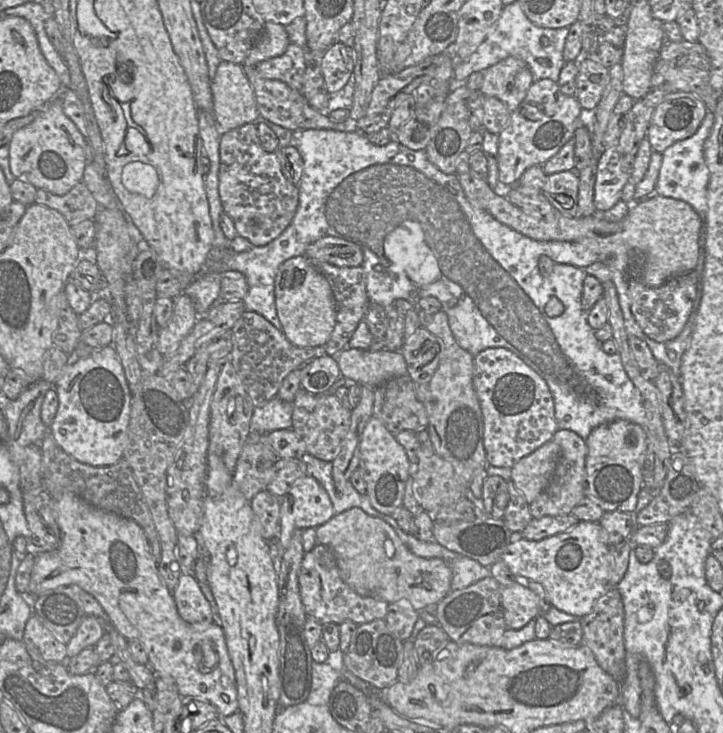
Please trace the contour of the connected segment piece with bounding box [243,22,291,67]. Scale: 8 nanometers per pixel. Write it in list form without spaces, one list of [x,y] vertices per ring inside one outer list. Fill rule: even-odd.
[[[265,22],[258,42],[249,50],[243,65],[256,67],[259,63],[283,55],[291,41],[285,26]]]

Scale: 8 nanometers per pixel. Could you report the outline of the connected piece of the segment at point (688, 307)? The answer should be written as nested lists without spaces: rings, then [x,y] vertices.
[[[696,271],[676,275],[659,287],[649,287],[640,280],[627,279],[627,287],[631,311],[636,322],[649,338],[657,342],[671,341],[677,337],[686,324],[695,318],[701,299],[701,283],[697,281]]]

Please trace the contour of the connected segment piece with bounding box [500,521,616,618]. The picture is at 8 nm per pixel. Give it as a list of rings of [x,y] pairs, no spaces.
[[[579,521],[571,530],[539,541],[525,539],[515,534],[515,540],[508,545],[500,560],[517,578],[526,578],[540,583],[552,606],[578,618],[589,614],[597,600],[610,588],[616,588],[610,587],[612,554],[605,538],[605,532],[598,522]]]

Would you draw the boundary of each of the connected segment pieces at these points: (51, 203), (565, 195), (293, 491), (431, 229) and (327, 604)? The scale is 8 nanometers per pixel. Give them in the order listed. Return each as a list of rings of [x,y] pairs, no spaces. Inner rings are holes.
[[[82,182],[63,195],[37,188],[35,203],[59,211],[70,224],[94,219],[100,207],[91,191]]]
[[[542,166],[528,168],[517,185],[539,190],[560,213],[580,218],[577,205],[579,177],[574,170],[547,175]]]
[[[312,476],[297,479],[289,491],[280,497],[280,544],[283,552],[288,547],[294,528],[317,528],[335,515],[331,499],[324,487]]]
[[[197,109],[197,119],[199,135],[203,143],[203,150],[210,162],[209,170],[206,172],[204,177],[204,186],[210,206],[210,215],[214,229],[214,248],[211,250],[208,263],[210,264],[211,271],[225,272],[234,270],[245,276],[248,284],[248,292],[242,302],[246,310],[262,315],[281,331],[282,325],[277,316],[274,292],[274,282],[278,268],[283,262],[290,258],[304,256],[307,247],[320,238],[325,236],[342,238],[358,245],[363,251],[363,262],[361,267],[366,275],[366,291],[368,298],[372,303],[381,305],[386,311],[387,307],[389,305],[393,305],[394,301],[398,298],[403,298],[416,306],[417,302],[423,297],[436,297],[442,305],[441,310],[448,316],[449,327],[457,343],[463,349],[467,350],[472,356],[477,355],[479,352],[487,348],[506,348],[520,357],[546,381],[553,396],[555,419],[559,429],[573,431],[584,440],[596,427],[615,420],[630,421],[645,429],[647,418],[639,391],[625,372],[620,355],[618,353],[607,354],[602,350],[601,342],[596,338],[595,330],[588,324],[587,312],[582,307],[581,297],[583,281],[587,275],[583,268],[596,262],[600,262],[599,250],[597,248],[589,248],[582,242],[537,241],[520,234],[512,228],[500,223],[488,212],[474,207],[466,198],[457,176],[455,174],[445,174],[441,172],[429,161],[425,150],[410,150],[402,145],[396,138],[392,139],[384,146],[377,146],[371,143],[369,138],[361,132],[341,132],[328,129],[304,129],[293,132],[292,145],[290,145],[295,146],[298,149],[304,163],[302,177],[297,185],[298,205],[293,219],[287,228],[270,243],[264,246],[254,246],[247,251],[239,253],[233,252],[230,249],[230,240],[224,235],[220,226],[221,216],[225,213],[219,196],[218,177],[220,166],[219,145],[221,134],[224,132],[222,132],[217,126],[211,112],[205,112]],[[541,256],[547,256],[555,262],[553,270],[548,276],[542,276],[539,271],[538,261]]]
[[[317,544],[304,554],[298,575],[300,595],[308,616],[320,624],[334,623],[340,625],[351,621],[356,625],[384,620],[388,605],[391,603],[371,597],[362,597],[352,590],[340,577],[334,555],[323,545]]]

